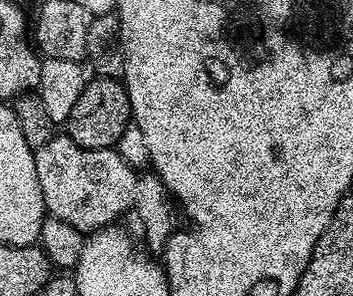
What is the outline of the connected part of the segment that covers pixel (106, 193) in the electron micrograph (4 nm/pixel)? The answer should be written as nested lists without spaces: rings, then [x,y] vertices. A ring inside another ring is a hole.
[[[53,135],[50,143],[35,150],[35,154],[45,210],[62,219],[62,223],[70,223],[78,232],[94,233],[105,225],[119,222],[123,213],[133,209],[144,224],[149,247],[160,251],[177,228],[178,213],[167,187],[155,173],[137,171],[128,165],[115,148],[87,149],[66,135]]]

